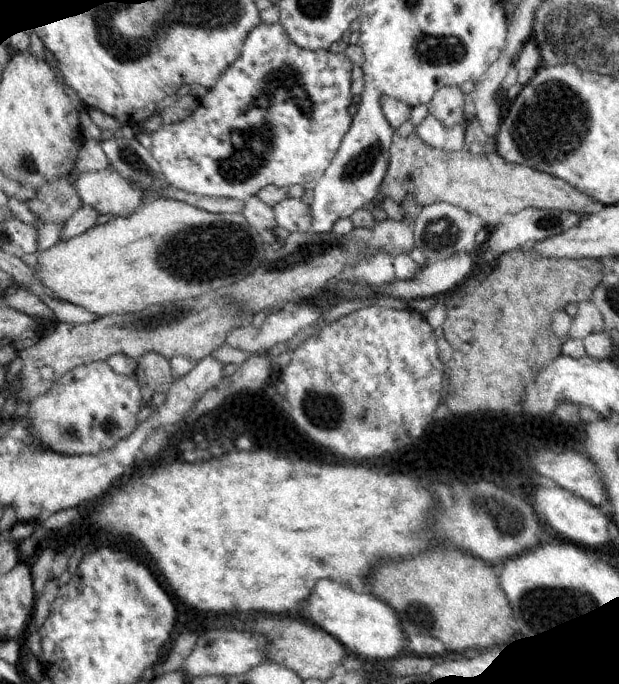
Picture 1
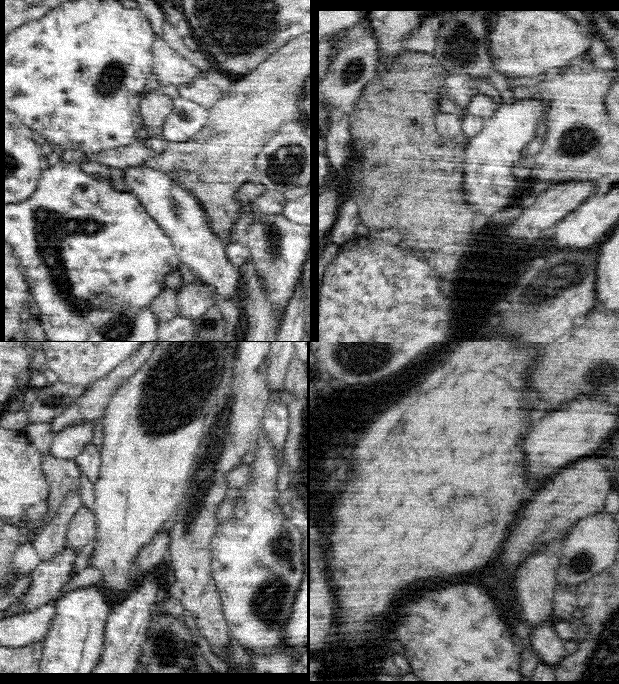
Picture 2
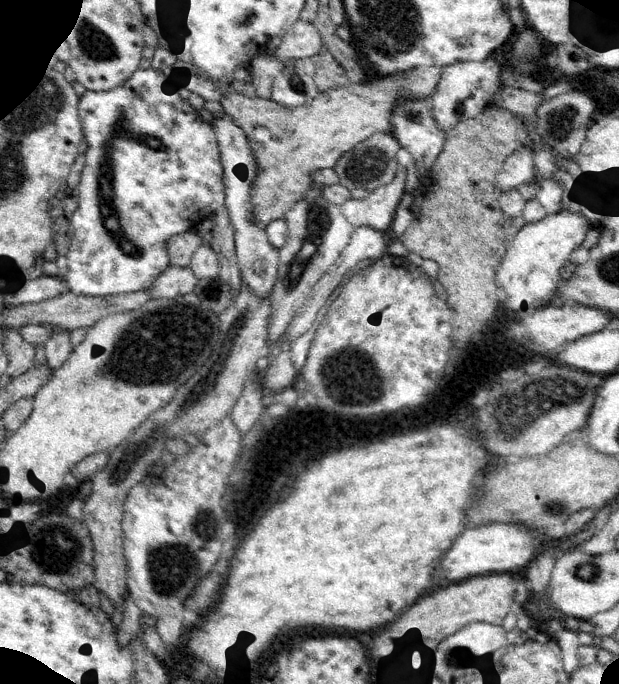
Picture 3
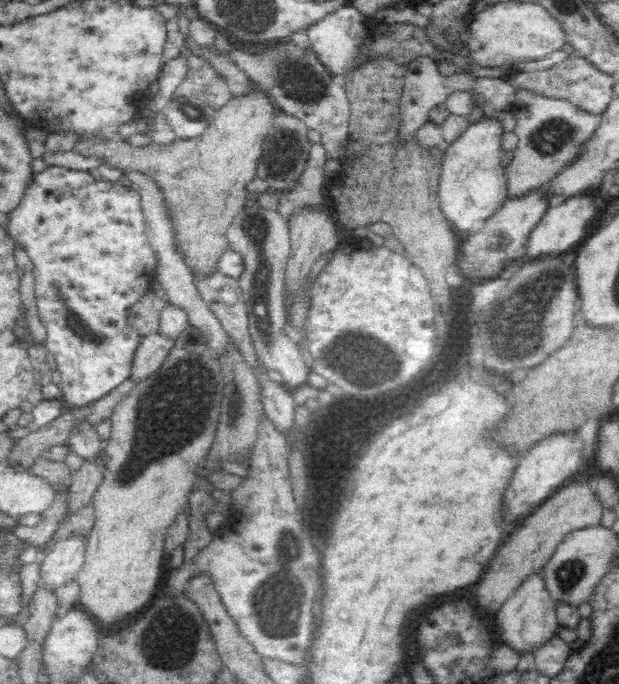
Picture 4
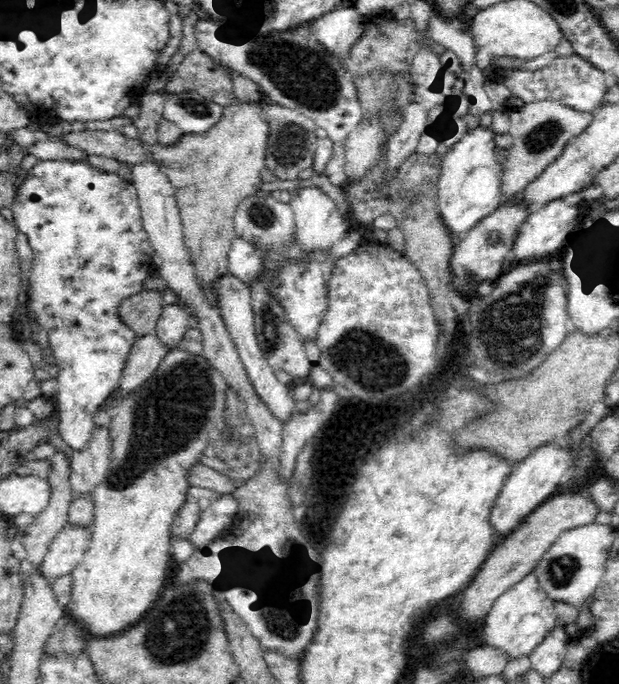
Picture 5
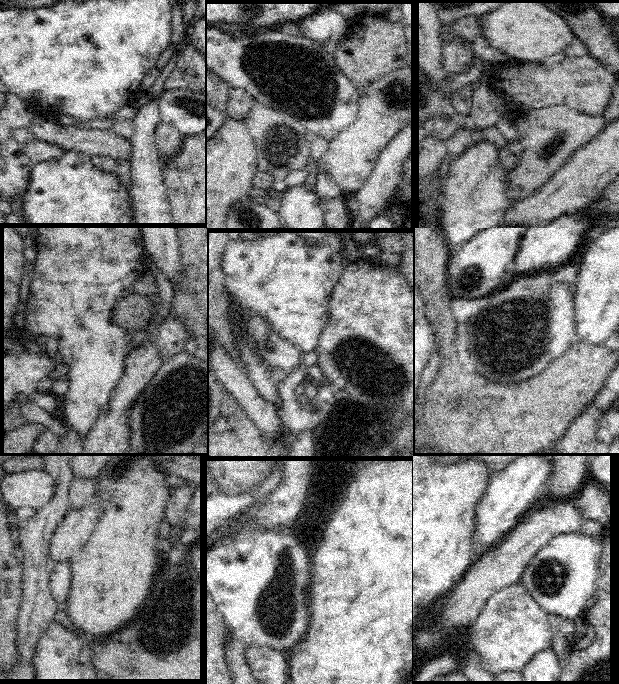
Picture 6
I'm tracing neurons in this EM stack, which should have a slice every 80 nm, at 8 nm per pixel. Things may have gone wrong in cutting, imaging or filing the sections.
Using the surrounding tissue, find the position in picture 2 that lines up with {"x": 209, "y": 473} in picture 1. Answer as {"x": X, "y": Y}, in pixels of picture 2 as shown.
{"x": 366, "y": 481}

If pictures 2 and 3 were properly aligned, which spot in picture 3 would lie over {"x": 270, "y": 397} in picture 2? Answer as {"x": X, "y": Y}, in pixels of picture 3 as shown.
{"x": 245, "y": 400}

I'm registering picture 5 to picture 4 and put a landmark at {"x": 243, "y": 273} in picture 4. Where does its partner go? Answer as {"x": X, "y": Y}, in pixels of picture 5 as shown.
{"x": 250, "y": 267}

